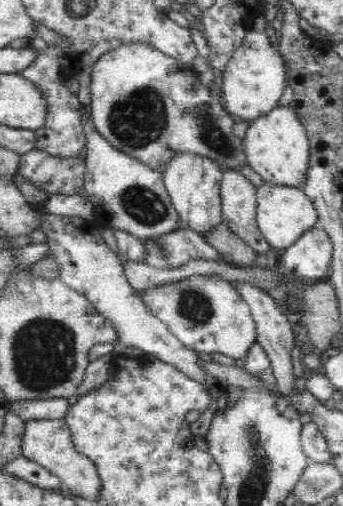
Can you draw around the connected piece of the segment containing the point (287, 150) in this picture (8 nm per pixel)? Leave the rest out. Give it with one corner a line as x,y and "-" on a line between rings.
289,106
278,107
253,121
245,143
249,165
265,181
302,188
307,184
311,169
311,138
299,114

